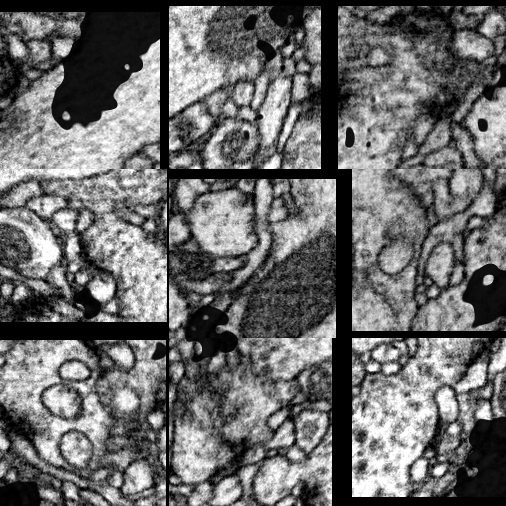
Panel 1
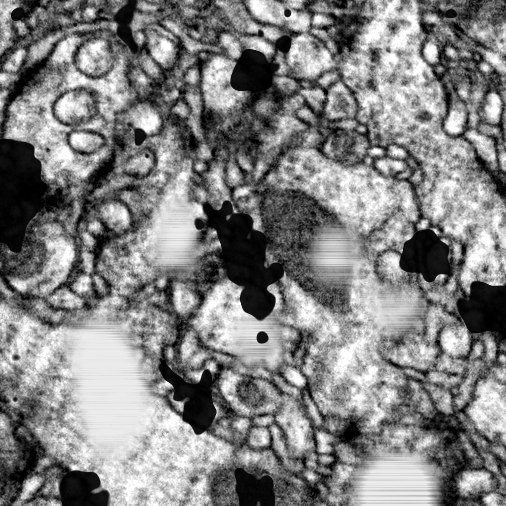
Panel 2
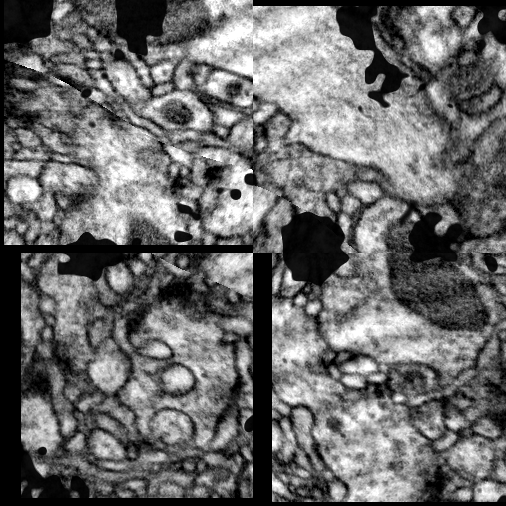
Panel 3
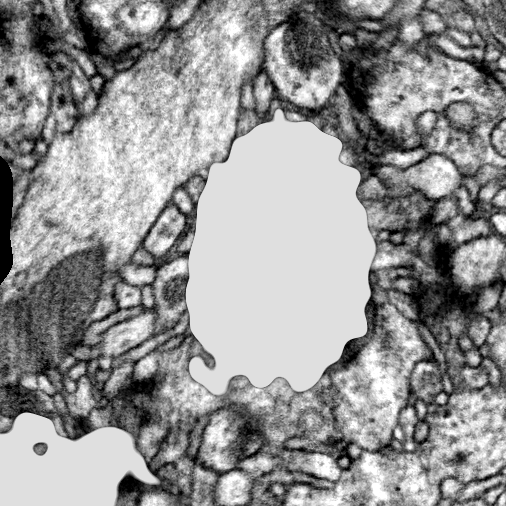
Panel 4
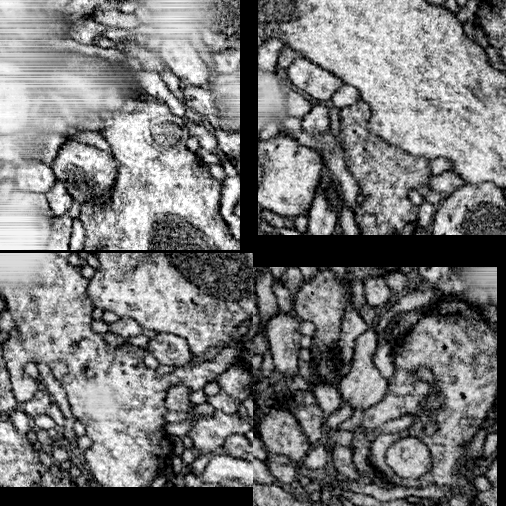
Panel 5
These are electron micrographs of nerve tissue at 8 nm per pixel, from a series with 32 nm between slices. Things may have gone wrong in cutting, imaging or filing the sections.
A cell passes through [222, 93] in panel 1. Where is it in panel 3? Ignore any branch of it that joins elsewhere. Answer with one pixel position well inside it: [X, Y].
[201, 74]

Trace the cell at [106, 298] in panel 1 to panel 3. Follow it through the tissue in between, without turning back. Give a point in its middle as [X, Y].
[120, 279]

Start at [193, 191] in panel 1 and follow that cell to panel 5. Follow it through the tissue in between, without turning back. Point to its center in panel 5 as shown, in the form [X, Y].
[317, 122]

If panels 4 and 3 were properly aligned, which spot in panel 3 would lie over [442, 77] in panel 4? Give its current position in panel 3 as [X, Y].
[210, 358]

